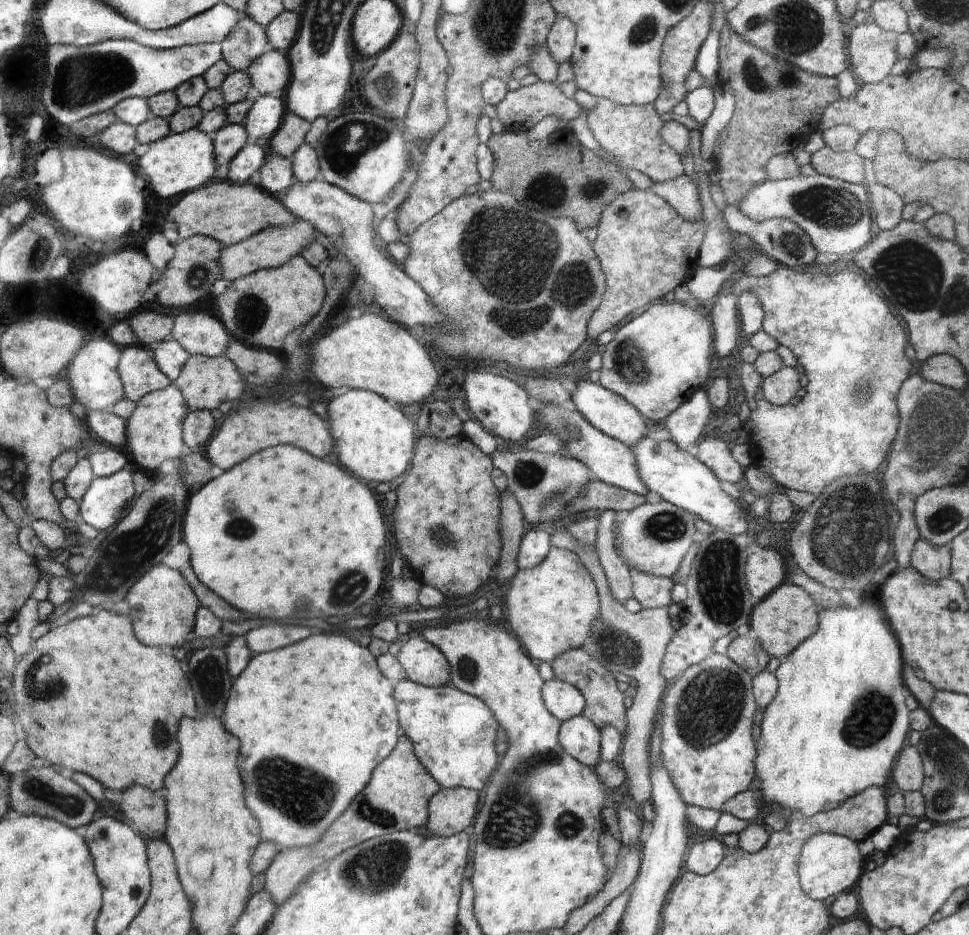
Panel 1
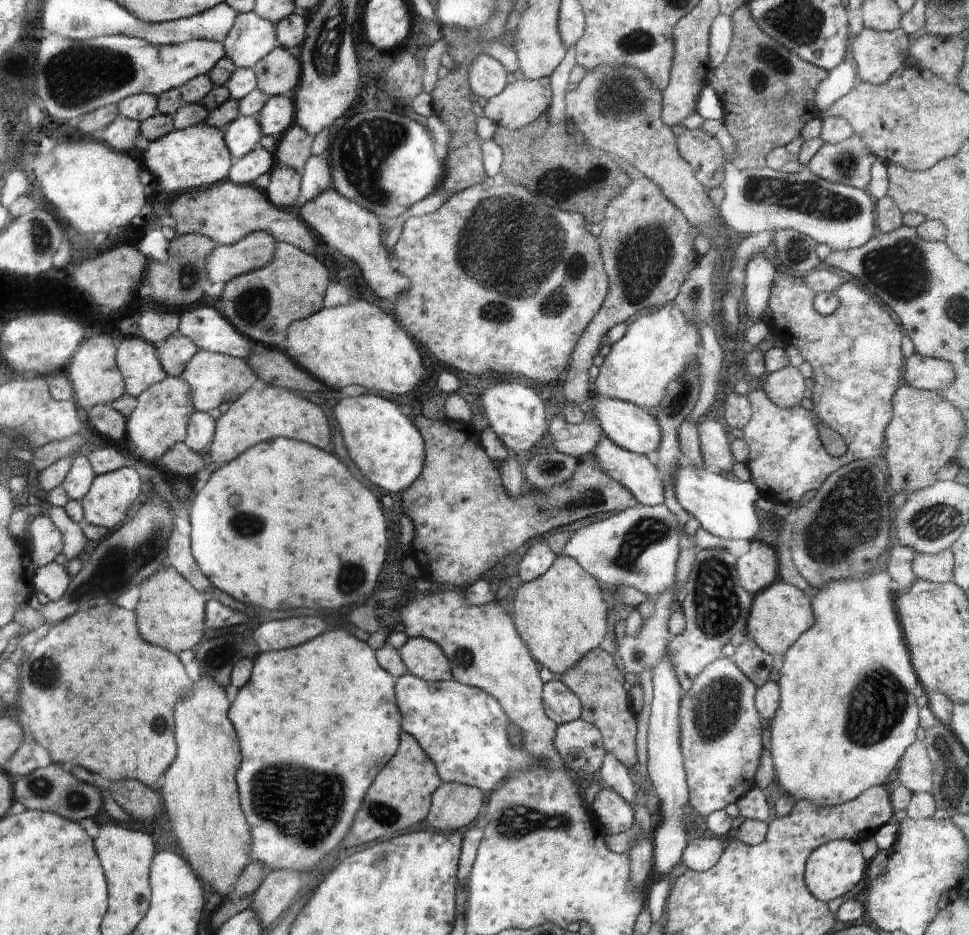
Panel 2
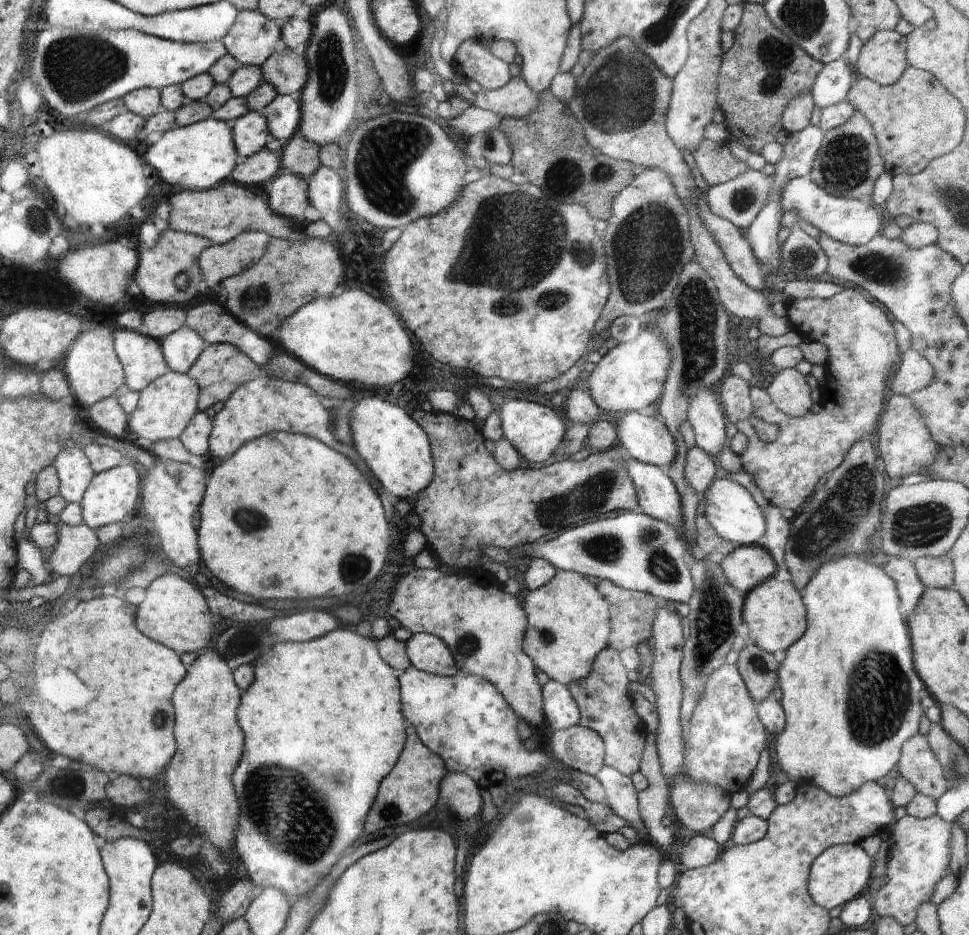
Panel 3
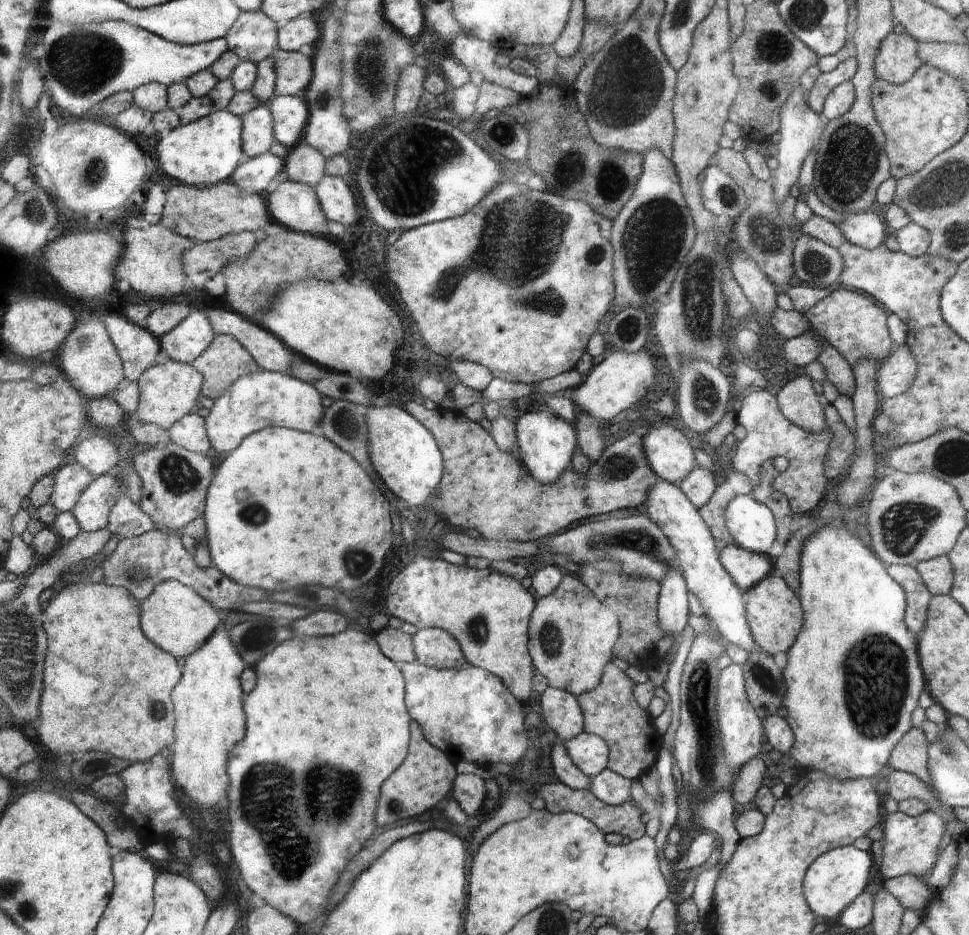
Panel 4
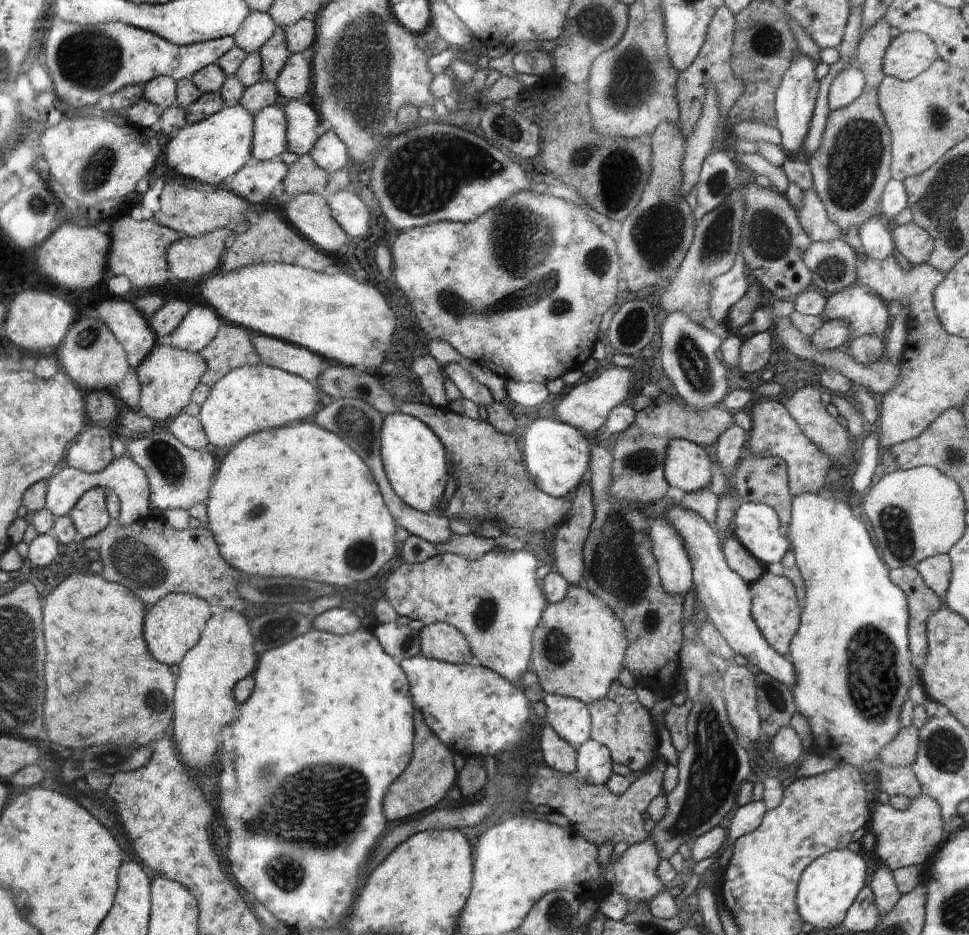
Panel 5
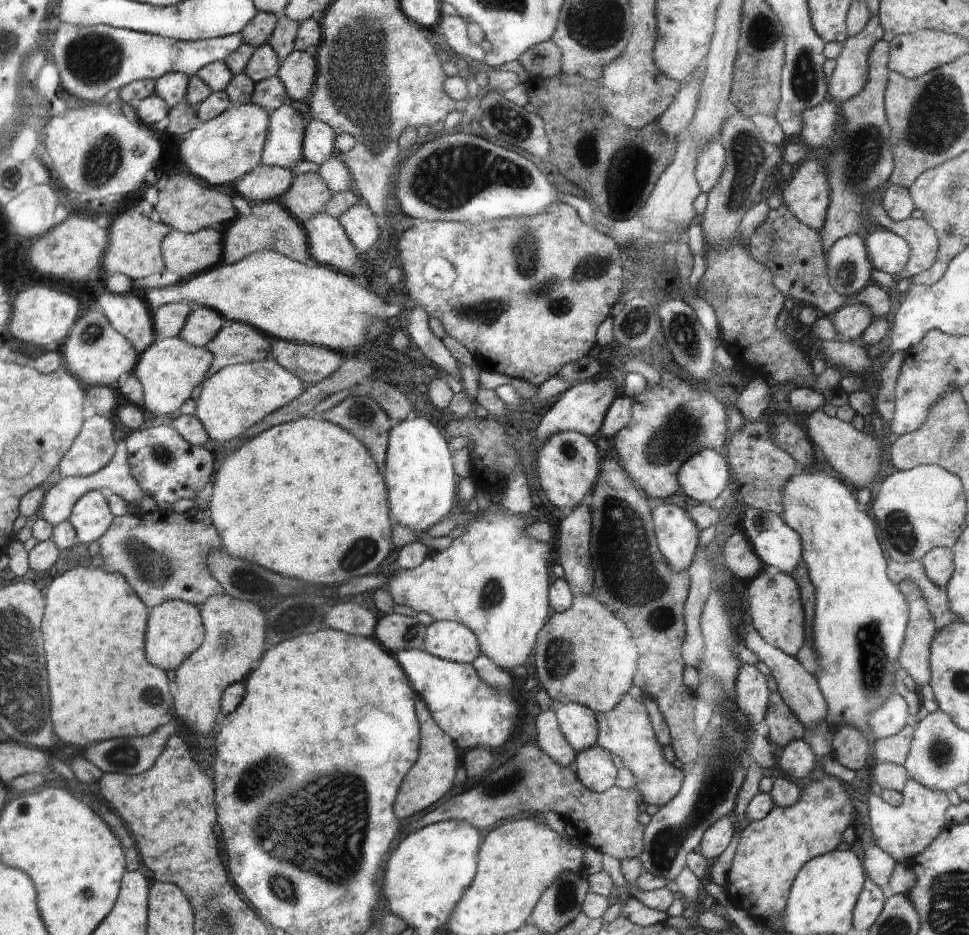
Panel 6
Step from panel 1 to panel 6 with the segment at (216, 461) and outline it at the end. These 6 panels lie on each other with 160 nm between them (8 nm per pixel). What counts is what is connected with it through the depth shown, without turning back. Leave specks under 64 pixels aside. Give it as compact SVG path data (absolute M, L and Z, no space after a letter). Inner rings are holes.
M274 358L230 365L205 379L195 415L203 423L209 438L224 444L290 404L304 391L302 380L291 371L284 370Z

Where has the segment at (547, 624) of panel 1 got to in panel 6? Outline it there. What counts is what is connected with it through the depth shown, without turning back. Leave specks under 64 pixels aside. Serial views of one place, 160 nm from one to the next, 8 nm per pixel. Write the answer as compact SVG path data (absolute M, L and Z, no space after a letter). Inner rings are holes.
M592 594L573 595L573 605L552 613L548 626L540 630L534 654L538 672L535 683L545 688L553 701L580 702L599 714L614 709L622 694L632 686L638 650L628 628L608 608Z

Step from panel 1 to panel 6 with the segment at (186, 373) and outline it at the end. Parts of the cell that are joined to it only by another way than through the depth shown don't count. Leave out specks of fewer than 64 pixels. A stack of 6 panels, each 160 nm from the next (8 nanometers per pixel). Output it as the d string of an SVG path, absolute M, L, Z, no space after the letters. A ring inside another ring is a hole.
M227 322L204 348L214 355L207 376L212 376L230 365L262 361L270 357L272 338L255 327L238 322Z

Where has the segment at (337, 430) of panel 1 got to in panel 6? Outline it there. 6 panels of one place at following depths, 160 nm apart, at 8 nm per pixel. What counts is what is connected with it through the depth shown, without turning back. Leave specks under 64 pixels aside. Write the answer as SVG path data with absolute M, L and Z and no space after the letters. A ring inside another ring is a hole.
M411 415L391 428L387 446L384 478L387 479L393 518L423 532L446 516L456 502L456 472L448 442L440 429L424 417Z

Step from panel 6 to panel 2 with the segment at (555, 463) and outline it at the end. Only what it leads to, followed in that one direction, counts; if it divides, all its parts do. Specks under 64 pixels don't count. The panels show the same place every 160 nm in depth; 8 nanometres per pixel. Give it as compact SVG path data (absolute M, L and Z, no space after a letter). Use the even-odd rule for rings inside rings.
M510 378L507 381L493 380L477 399L482 401L489 427L509 448L511 455L532 448L544 436L547 410L544 410L542 400L524 384L513 382Z

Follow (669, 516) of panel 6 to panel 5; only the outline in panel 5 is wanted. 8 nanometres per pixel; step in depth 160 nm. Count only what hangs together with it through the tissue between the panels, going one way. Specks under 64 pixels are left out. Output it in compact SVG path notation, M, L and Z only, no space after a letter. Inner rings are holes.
M665 518L654 521L649 532L652 550L659 565L659 577L669 595L685 597L692 588L691 559L680 535Z

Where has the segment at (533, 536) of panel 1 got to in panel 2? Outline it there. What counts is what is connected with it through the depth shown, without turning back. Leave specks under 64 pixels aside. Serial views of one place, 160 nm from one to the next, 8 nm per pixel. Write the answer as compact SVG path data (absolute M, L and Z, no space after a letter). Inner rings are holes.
M544 541L534 544L518 564L521 582L533 581L542 576L555 563L556 559L557 555Z

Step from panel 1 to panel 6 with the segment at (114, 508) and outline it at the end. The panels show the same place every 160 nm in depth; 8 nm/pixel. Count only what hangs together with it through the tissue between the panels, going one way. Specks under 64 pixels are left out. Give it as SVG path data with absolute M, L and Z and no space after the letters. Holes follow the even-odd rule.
M91 489L73 504L68 520L76 531L78 543L90 544L107 532L114 518L107 498Z

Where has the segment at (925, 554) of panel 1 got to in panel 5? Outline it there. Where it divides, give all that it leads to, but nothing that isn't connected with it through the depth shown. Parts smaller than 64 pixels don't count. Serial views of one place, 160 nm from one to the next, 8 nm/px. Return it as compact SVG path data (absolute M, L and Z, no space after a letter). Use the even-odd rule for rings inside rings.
M940 553L928 557L914 566L921 574L926 586L929 586L938 598L944 600L951 581L951 560L949 553Z

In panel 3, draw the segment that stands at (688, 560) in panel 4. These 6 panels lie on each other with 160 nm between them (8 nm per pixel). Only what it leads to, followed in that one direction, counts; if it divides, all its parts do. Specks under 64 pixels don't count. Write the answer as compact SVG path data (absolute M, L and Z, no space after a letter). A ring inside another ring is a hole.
M632 457L626 458L625 467L638 492L643 513L670 523L679 532L679 537L690 554L688 560L691 563L694 556L691 547L685 542L682 498L671 475L665 468L640 462Z

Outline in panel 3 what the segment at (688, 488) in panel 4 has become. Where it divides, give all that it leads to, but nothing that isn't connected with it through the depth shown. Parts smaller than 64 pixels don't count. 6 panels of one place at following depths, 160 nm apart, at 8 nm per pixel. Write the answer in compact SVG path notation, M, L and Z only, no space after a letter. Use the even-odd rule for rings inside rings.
M700 447L689 448L686 452L685 477L697 493L704 494L711 482L716 479L717 463Z

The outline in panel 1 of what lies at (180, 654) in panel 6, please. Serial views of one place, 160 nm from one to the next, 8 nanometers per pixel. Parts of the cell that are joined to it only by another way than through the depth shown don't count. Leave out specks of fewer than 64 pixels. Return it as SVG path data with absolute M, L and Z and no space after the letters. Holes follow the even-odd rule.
M164 563L151 566L130 588L125 600L130 605L129 617L136 624L140 642L148 642L160 648L176 648L192 638L190 632L194 630L195 616L201 604L178 570Z

